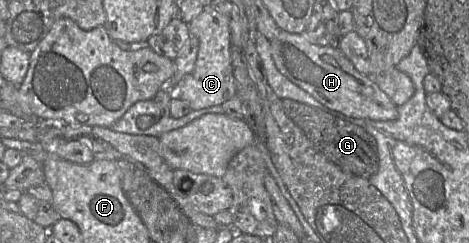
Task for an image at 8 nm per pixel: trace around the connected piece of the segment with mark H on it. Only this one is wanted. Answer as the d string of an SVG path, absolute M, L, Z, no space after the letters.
M280 30L271 41L271 54L277 69L284 76L330 109L350 117L374 121L398 117L397 106L372 81L372 76L358 72L337 46L315 45L305 37L305 32L294 34Z

